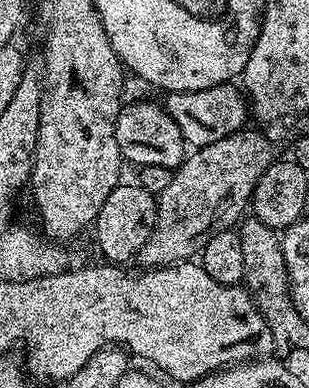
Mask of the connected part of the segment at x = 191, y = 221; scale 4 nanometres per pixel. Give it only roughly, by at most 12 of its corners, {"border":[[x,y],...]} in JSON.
{"border":[[240,130],[196,148],[157,198],[137,260],[167,268],[231,230],[277,159]]}

